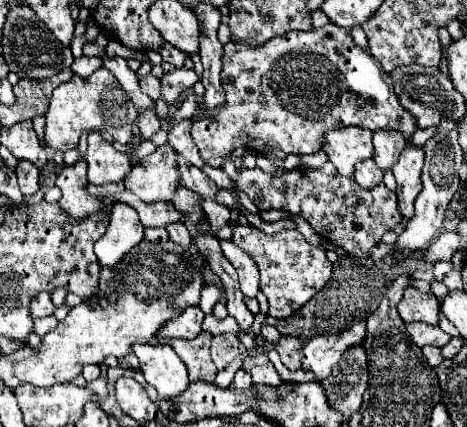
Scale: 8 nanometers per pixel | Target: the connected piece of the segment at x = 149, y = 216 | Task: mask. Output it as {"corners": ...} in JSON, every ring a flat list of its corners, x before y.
{"corners":[[122,191,122,193,116,193,116,195,112,195,112,197,104,197,106,209,110,209,116,199,132,205,132,207,138,211,140,219,144,221,144,227,166,227,166,225,170,225,170,223,174,223,174,221,182,221,182,213,180,213,170,201,144,203,144,201,140,201,134,193]]}

